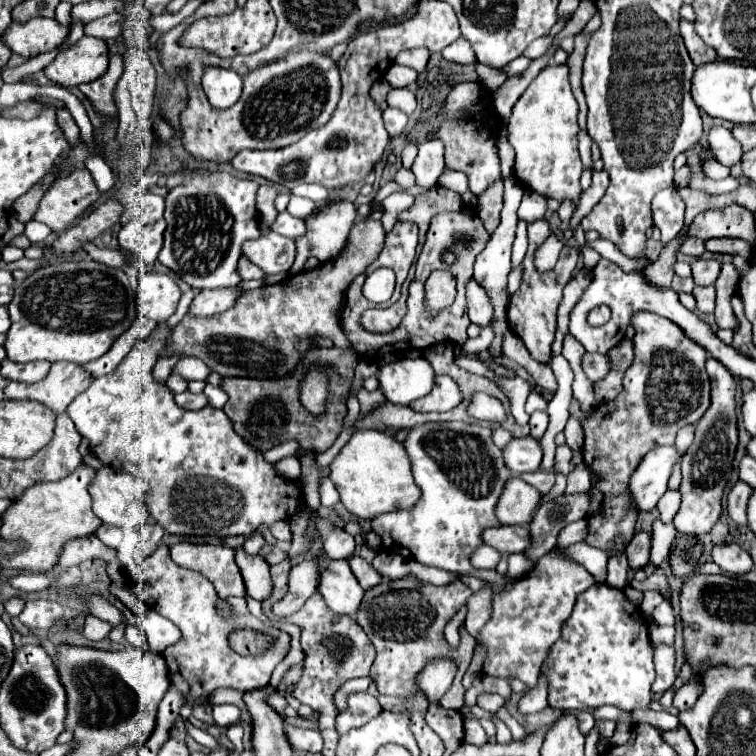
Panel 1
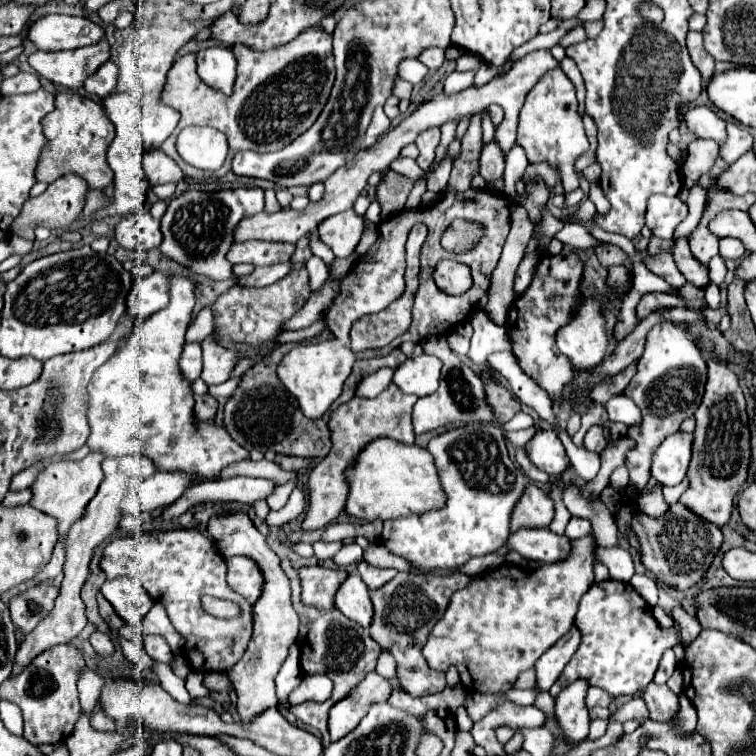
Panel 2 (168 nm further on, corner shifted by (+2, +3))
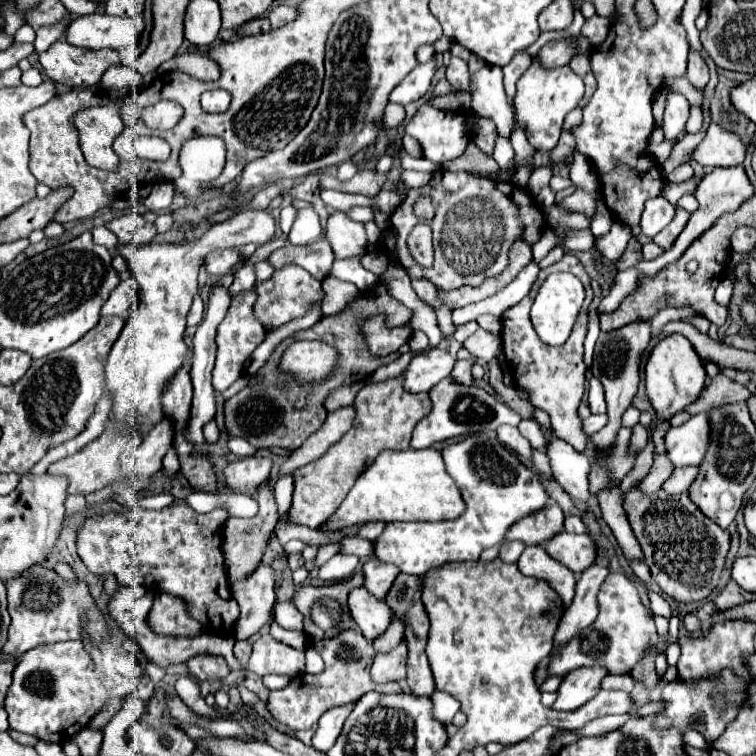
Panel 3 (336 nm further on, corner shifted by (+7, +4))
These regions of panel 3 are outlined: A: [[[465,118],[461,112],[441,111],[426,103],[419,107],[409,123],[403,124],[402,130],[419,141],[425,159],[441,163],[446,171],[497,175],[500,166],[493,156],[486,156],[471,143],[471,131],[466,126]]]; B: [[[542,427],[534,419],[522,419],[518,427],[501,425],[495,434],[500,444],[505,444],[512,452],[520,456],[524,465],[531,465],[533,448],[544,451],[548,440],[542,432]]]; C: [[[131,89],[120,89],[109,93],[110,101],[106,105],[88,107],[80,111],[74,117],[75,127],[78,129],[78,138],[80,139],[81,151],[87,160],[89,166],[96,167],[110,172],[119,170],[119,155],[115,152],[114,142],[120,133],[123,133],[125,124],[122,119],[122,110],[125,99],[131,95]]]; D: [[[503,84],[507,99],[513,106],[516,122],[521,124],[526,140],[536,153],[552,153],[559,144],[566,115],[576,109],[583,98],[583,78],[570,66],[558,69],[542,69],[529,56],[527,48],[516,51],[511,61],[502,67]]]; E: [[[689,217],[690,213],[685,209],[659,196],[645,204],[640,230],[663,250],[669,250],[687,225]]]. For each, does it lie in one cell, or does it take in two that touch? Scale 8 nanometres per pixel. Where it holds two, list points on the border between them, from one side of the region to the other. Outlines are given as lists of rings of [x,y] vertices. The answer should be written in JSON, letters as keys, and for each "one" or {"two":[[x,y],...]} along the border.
{"A":{"two":[[470,143],[458,156],[441,163]]},"B":{"two":[[518,427],[517,430],[534,447]]},"C":"one","D":{"two":[[533,61],[516,81],[511,102]]},"E":{"two":[[676,205],[675,215],[651,239]]}}

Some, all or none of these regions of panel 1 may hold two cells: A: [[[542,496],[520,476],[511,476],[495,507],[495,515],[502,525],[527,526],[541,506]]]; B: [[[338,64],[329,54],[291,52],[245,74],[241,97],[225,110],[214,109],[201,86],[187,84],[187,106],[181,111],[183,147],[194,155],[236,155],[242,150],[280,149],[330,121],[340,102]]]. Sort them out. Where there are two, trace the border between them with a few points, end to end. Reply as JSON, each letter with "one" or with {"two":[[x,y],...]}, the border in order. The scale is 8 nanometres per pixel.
{"A":"one","B":"one"}

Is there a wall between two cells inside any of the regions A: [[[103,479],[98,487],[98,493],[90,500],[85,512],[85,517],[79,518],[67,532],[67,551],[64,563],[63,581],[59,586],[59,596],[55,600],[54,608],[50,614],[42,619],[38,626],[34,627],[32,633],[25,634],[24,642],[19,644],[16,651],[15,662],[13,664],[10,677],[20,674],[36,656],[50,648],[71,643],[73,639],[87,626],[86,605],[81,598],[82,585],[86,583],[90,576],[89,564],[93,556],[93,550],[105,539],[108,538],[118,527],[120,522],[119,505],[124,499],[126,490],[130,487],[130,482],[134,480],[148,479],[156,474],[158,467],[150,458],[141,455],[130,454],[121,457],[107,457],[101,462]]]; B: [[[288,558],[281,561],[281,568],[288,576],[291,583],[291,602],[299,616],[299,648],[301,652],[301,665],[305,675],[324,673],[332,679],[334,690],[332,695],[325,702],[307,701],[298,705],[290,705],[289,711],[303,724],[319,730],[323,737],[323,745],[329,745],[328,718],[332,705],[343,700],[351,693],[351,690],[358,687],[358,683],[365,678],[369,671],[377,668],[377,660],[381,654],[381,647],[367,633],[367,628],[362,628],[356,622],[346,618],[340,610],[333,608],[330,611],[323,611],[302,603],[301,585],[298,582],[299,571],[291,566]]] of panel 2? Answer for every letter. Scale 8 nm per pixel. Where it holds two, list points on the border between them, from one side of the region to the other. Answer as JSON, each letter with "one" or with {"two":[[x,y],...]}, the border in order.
{"A":"one","B":"one"}

